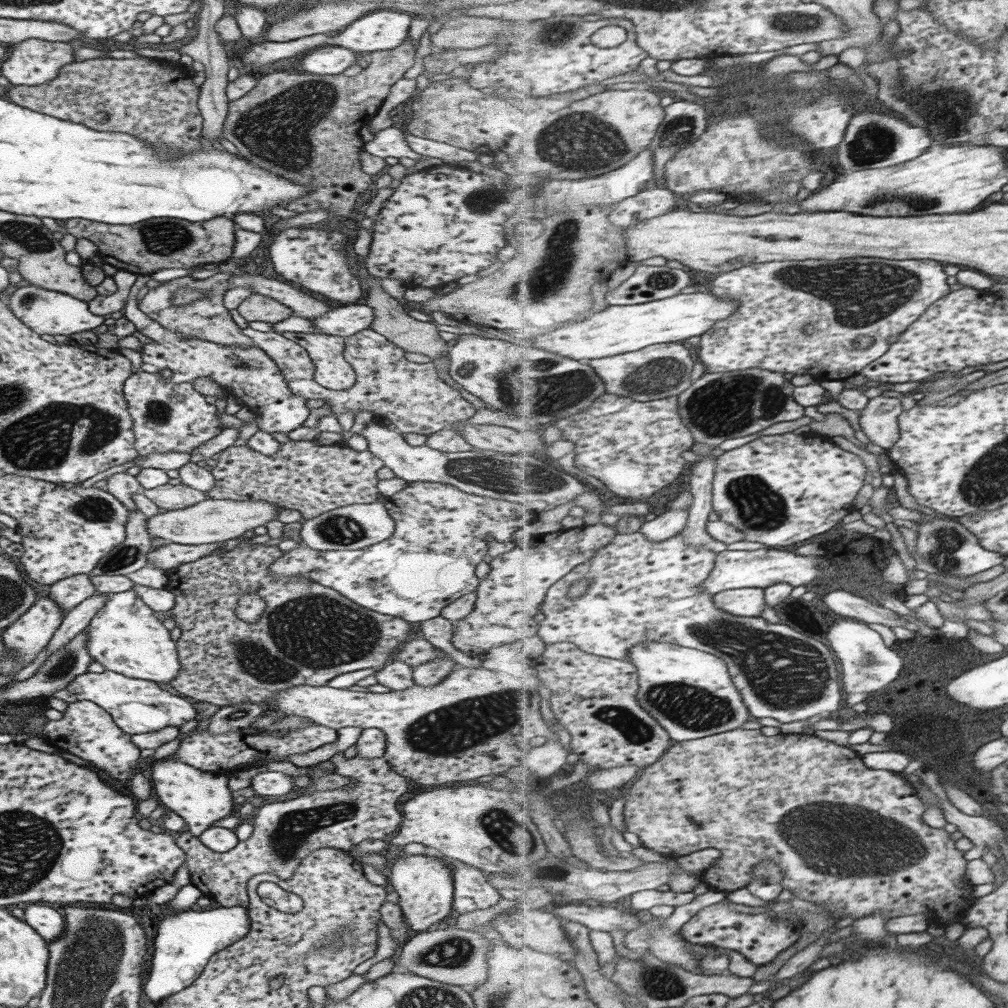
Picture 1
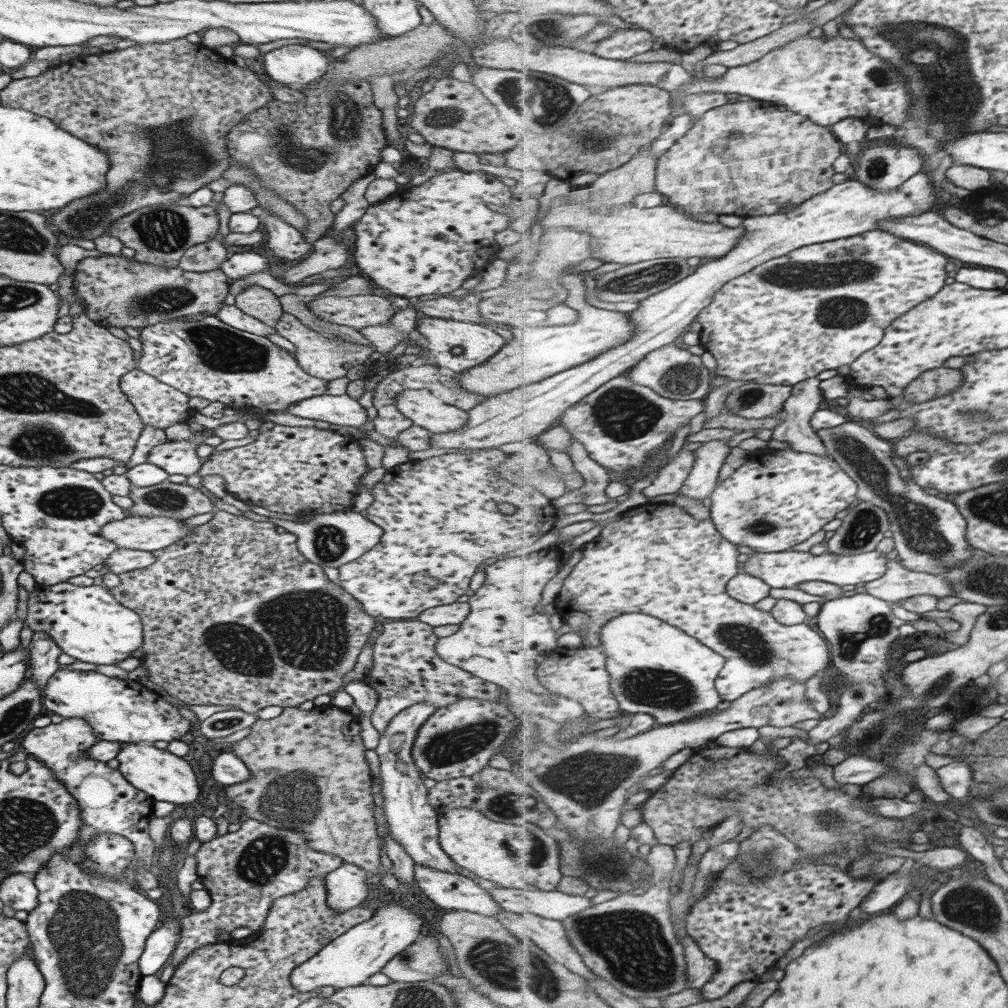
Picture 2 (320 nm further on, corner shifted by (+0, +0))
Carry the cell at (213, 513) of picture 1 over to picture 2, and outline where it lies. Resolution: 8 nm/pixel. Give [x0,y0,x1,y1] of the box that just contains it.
[99,516,193,552]

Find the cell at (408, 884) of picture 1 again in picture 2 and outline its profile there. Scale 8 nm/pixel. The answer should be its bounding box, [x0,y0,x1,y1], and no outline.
[289,902,423,992]

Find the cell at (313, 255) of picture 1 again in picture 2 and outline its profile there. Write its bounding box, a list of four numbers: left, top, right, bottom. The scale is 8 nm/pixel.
[249,205,312,260]

